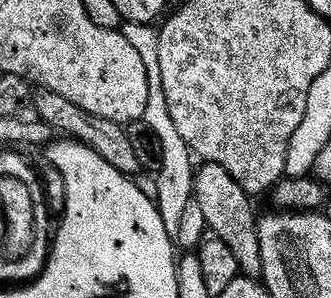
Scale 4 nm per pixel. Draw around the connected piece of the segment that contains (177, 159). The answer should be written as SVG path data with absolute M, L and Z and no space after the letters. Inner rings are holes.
M150 24L123 25L122 31L126 42L138 50L142 63L146 65L146 78L150 78L150 102L146 102L146 114L143 123L148 124L150 131L156 135L160 143L160 177L156 180L154 199L156 208L162 214L162 222L166 222L166 230L174 238L179 237L180 227L184 224L184 152L186 145L182 134L174 126L174 118L170 118L170 106L166 106L166 90L162 90L162 66L158 66L158 42L160 33Z

